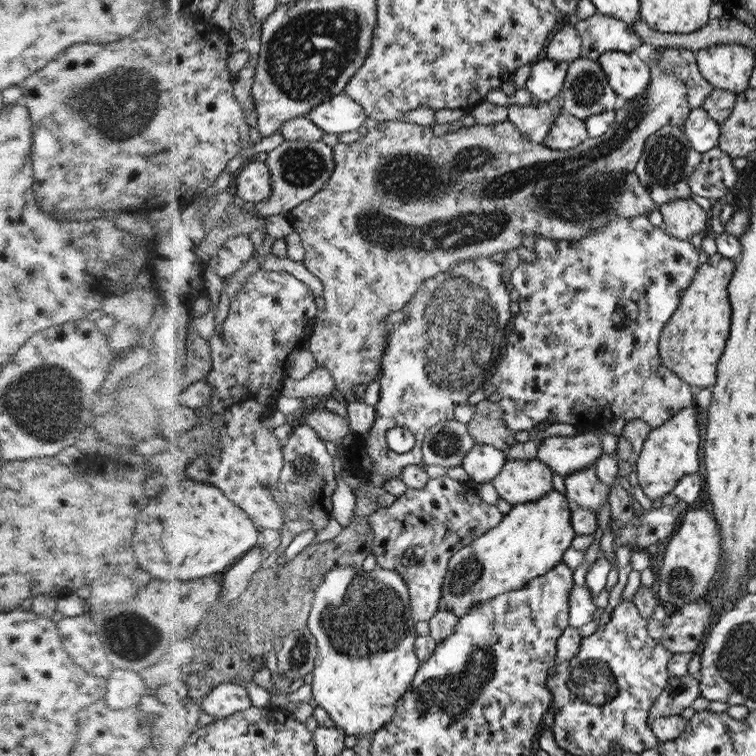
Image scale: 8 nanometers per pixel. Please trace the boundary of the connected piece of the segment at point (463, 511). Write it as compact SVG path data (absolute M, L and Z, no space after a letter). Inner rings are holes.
M448 475L429 478L422 489L408 489L408 492L398 498L389 507L382 507L376 514L370 516L370 523L376 535L374 556L378 565L388 570L395 570L406 577L411 586L413 615L418 620L429 621L438 611L442 598L444 578L447 564L455 553L468 546L480 536L487 534L503 520L496 505L488 504L476 494L473 483L457 481Z

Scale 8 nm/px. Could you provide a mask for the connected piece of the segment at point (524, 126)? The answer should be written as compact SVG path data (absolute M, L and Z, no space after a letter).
M559 100L534 103L528 107L510 106L507 108L507 120L512 121L528 140L542 143L547 137L552 123L564 112Z

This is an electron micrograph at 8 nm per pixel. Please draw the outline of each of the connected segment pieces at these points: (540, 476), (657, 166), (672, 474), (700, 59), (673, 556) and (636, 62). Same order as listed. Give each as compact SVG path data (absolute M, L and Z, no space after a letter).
M507 459L498 473L498 476L491 480L499 498L503 498L511 505L524 504L540 500L543 496L552 491L552 469L538 459L532 460L512 460Z
M668 125L647 138L635 172L639 174L640 183L650 189L652 200L663 205L676 199L691 198L690 179L699 167L702 156L703 153L691 145L681 126Z
M694 406L683 408L664 424L653 428L643 442L639 456L635 456L636 474L640 488L650 500L663 498L676 486L680 478L687 474L698 473L700 460L700 430L696 424Z
M740 44L712 45L696 52L698 69L713 88L741 93L754 68L752 50Z
M690 510L682 518L682 524L678 532L670 538L662 566L656 573L656 594L662 603L670 608L681 607L704 596L710 582L714 580L718 572L718 564L722 558L720 550L719 524L716 524L714 516L706 510Z
M620 51L606 52L598 60L620 103L628 104L643 98L643 92L652 82L650 64L640 60L636 53Z

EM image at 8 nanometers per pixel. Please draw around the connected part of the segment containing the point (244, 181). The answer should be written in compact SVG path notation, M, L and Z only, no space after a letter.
M267 161L246 163L237 173L237 198L255 204L265 201L274 192L273 175Z

